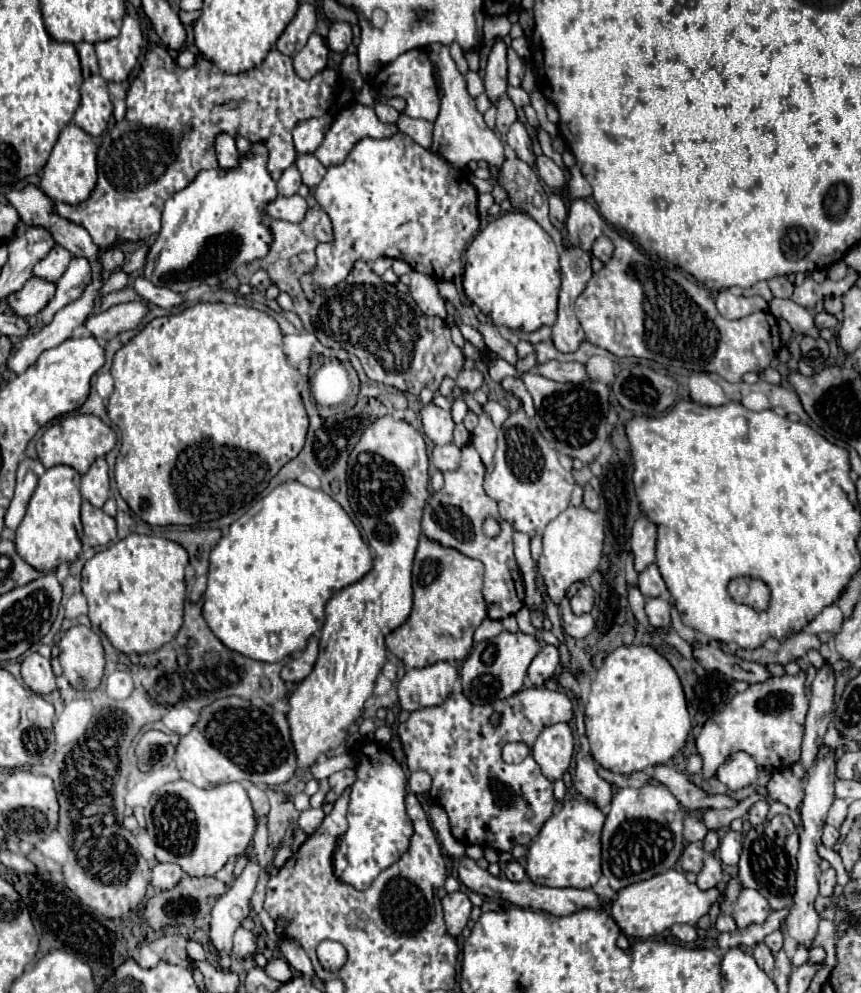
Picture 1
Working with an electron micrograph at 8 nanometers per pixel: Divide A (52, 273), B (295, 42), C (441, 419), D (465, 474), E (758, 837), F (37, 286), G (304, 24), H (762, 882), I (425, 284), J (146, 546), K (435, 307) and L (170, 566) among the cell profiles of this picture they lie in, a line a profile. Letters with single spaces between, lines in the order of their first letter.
A
B G
C
D
E H
F
I K
J L

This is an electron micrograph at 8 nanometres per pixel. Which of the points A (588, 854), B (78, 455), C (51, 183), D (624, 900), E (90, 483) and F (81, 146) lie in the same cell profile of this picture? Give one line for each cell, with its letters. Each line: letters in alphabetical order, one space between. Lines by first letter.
A
B
C F
D
E

